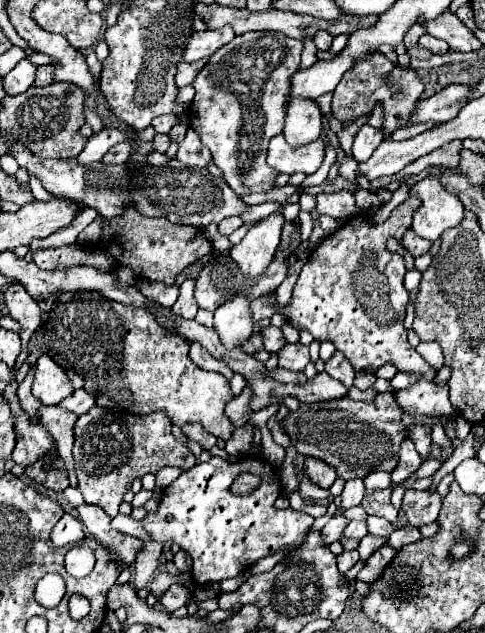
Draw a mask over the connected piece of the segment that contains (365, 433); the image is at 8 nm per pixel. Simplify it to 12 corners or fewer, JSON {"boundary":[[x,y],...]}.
{"boundary":[[393,393],[301,403],[297,453],[337,477],[397,467],[407,439]]}

